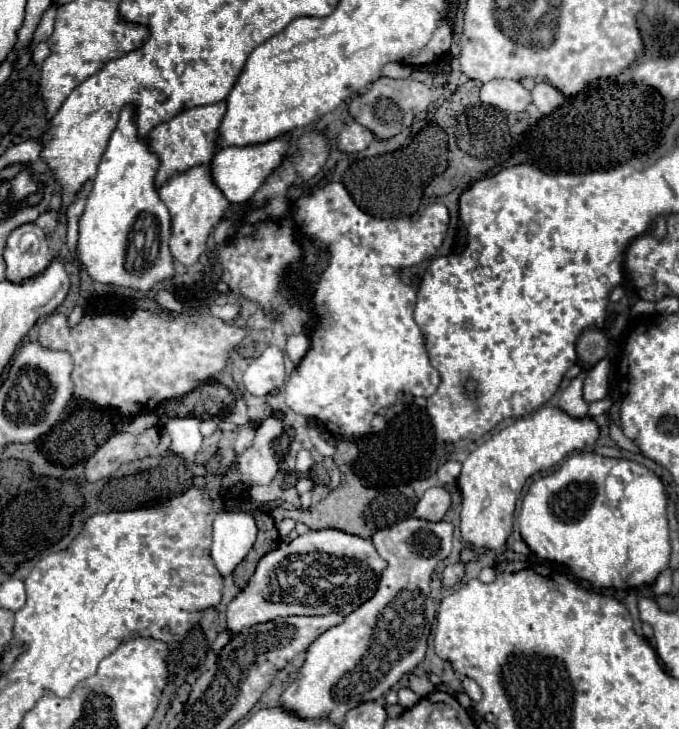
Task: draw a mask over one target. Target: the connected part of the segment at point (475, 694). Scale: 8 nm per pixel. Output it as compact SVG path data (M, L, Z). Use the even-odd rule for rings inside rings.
M464 678L462 686L464 686L464 692L470 696L472 702L480 702L482 700L482 688L478 686L478 682L474 682L472 678Z

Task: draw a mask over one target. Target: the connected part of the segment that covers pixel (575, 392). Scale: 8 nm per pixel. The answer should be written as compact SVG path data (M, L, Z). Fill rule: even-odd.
M580 374L570 382L570 386L562 392L558 402L558 408L572 418L584 418L588 412L588 404L582 398L582 382L584 382L584 374Z

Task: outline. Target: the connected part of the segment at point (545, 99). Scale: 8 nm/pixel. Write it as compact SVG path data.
M540 82L532 90L532 102L544 116L552 114L562 104L562 100L564 100L564 96L548 82Z

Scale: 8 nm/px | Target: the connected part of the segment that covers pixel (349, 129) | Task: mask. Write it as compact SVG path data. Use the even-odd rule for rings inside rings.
M358 122L348 124L338 136L338 146L342 152L362 152L372 142L374 142L374 134Z

